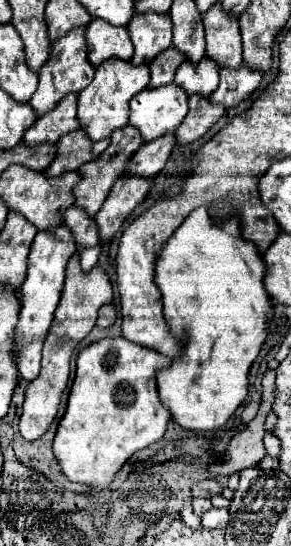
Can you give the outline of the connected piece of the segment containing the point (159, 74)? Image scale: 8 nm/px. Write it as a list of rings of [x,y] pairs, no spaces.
[[[169,48],[161,56],[153,58],[153,62],[149,62],[149,68],[151,68],[149,88],[159,88],[159,86],[171,84],[175,78],[175,70],[179,68],[181,62],[185,62],[185,56],[173,48]]]

